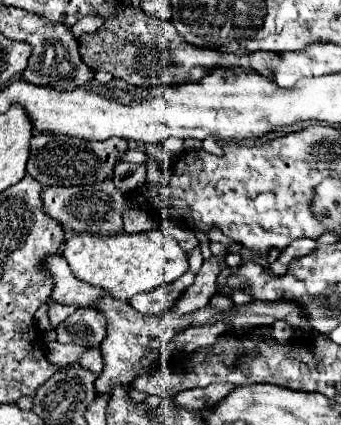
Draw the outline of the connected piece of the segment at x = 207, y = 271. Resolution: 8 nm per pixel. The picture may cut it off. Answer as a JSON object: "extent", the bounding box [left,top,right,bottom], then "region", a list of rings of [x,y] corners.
{"extent":[171,254,227,316],"region":[[[225,254],[211,256],[209,260],[205,260],[203,266],[201,266],[201,270],[195,276],[195,284],[189,286],[187,292],[177,300],[177,304],[175,304],[175,308],[173,308],[171,314],[183,316],[187,312],[193,312],[197,308],[207,306],[209,304],[209,298],[215,292],[215,280],[217,280],[219,272],[225,270],[225,268],[227,268]]]}

